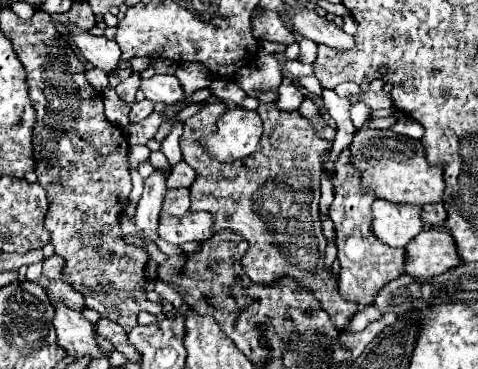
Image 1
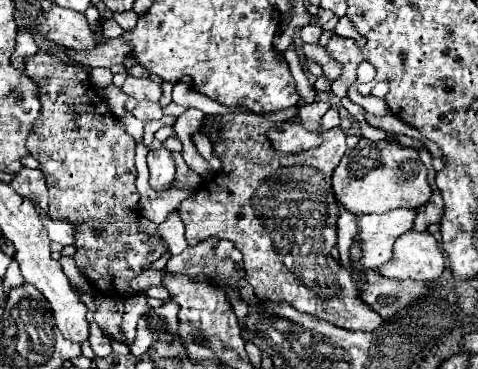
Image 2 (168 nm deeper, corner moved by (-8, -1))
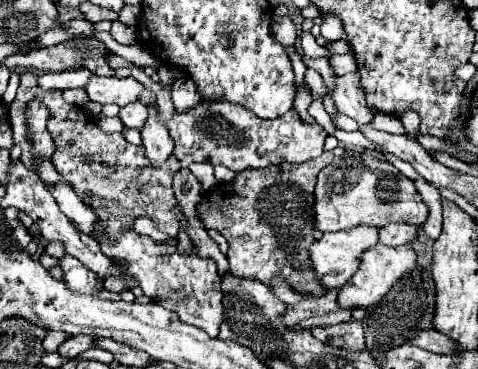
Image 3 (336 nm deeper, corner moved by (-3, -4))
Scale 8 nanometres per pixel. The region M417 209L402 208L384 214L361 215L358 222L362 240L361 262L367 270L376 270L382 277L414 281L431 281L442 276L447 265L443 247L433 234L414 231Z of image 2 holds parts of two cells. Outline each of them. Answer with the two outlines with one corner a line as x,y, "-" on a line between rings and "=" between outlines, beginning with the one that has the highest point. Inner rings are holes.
414,208
361,215
357,222
362,240
361,262
365,269
377,270
393,258
396,240
414,231
416,215
=
411,231
396,240
393,258
376,271
390,279
431,281
442,276
446,265
443,247
433,234

